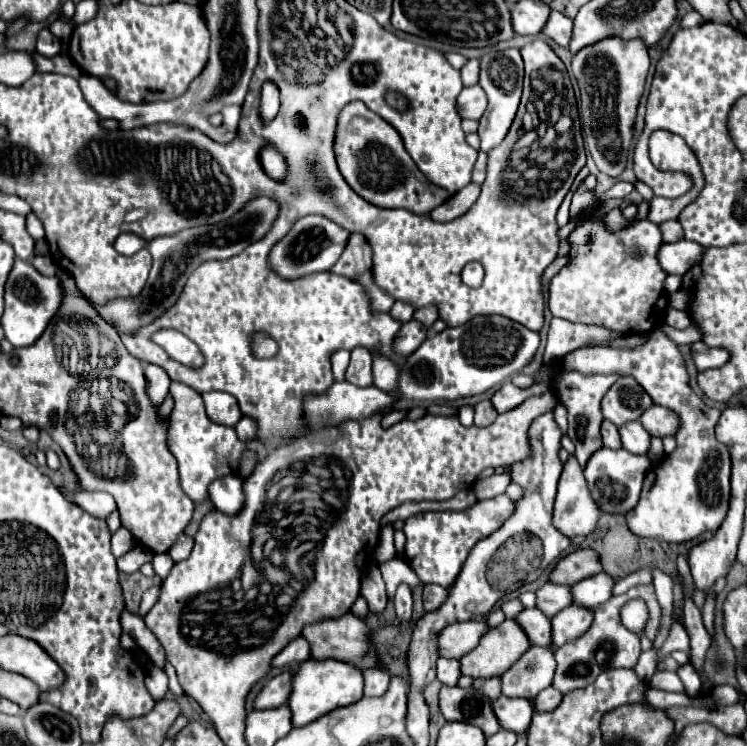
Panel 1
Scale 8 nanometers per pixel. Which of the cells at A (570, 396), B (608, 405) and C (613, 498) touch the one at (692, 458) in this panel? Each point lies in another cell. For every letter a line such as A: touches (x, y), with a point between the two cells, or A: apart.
A: touches (589, 373)
B: touches (640, 385)
C: touches (640, 492)

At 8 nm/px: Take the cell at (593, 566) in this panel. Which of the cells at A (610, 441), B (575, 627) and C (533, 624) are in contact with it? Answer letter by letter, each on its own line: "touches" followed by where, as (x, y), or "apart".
A: apart
B: apart
C: apart

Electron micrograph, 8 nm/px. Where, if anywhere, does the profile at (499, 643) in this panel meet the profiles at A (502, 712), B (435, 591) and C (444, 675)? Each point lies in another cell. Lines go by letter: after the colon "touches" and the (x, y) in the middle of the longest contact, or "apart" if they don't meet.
A: apart
B: apart
C: touches (460, 666)

